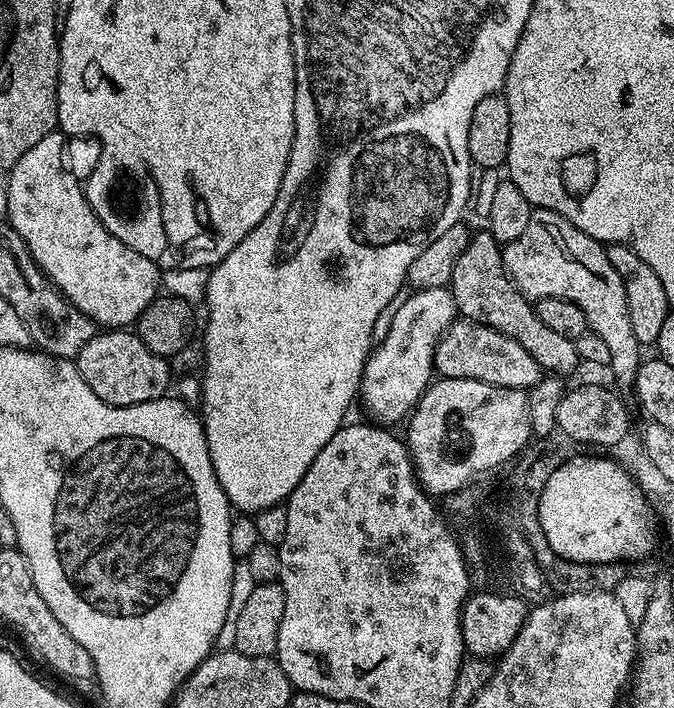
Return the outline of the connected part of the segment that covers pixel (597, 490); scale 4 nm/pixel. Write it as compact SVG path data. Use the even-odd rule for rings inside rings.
M596 455L572 456L550 475L538 502L542 534L557 556L574 563L644 560L656 548L657 513L635 478L607 455Z

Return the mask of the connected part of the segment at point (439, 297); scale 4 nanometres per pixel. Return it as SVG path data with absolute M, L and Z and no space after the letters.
M451 287L421 288L411 294L396 304L390 330L373 347L360 379L359 403L364 403L365 410L373 416L371 419L380 426L396 426L392 424L400 419L401 423L416 407L428 385L433 383L438 342L458 316Z

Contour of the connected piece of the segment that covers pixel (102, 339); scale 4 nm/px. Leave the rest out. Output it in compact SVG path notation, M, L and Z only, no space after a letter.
M132 330L97 331L74 357L74 363L82 378L86 378L86 386L90 386L102 402L116 408L161 399L174 380L167 359L154 355Z

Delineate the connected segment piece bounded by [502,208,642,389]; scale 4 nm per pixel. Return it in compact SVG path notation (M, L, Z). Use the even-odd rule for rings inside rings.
M537 208L530 214L526 230L522 230L522 234L514 238L514 242L503 245L502 251L508 277L516 283L516 288L526 299L535 302L542 298L566 298L582 309L590 331L598 334L598 338L602 338L602 342L606 342L610 350L607 371L612 372L613 378L616 379L615 387L631 389L635 385L636 375L642 363L642 346L638 338L634 338L634 330L630 326L630 310L626 306L626 290L622 286L622 278L618 278L618 270L610 266L607 247L578 230L578 226L574 226L558 213Z

